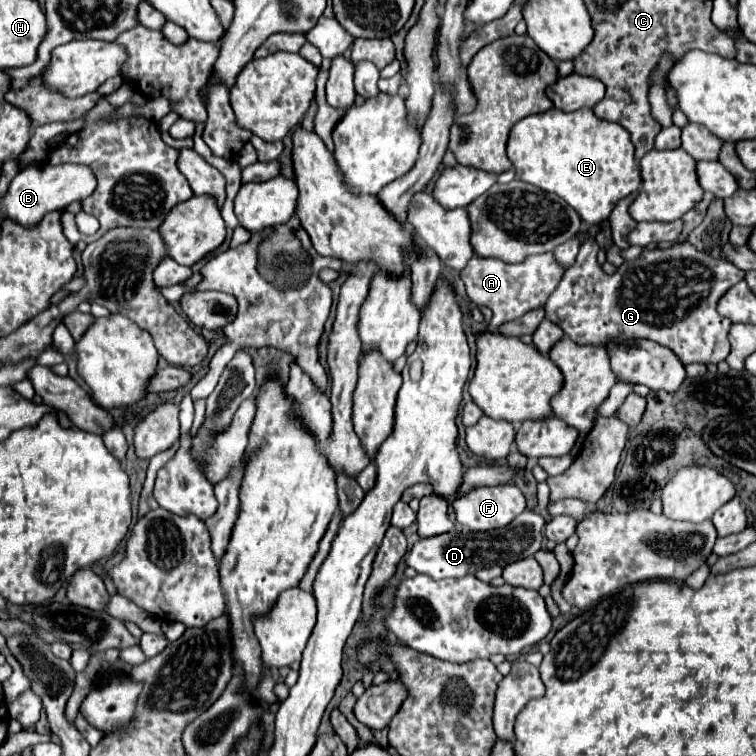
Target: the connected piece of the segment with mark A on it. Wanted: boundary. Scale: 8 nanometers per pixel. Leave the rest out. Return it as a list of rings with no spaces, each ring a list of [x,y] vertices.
[[[474,255],[470,263],[460,271],[460,279],[466,285],[466,295],[476,305],[486,305],[492,309],[492,319],[486,331],[494,333],[502,323],[518,319],[526,311],[544,307],[548,295],[556,289],[564,275],[564,269],[556,263],[554,255],[532,255],[532,259],[524,259],[524,263],[508,265],[500,263],[500,259],[484,259]]]

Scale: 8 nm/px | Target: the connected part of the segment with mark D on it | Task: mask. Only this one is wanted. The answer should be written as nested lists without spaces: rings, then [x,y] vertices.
[[[524,511],[508,527],[504,527],[500,531],[476,533],[476,531],[468,531],[468,529],[452,529],[444,535],[420,539],[410,549],[410,553],[406,557],[406,565],[416,569],[418,573],[432,577],[434,581],[448,579],[448,577],[474,575],[478,569],[494,567],[494,565],[506,567],[518,559],[534,555],[542,547],[542,529],[544,529],[544,519],[542,519],[542,515],[538,515],[534,511]]]

